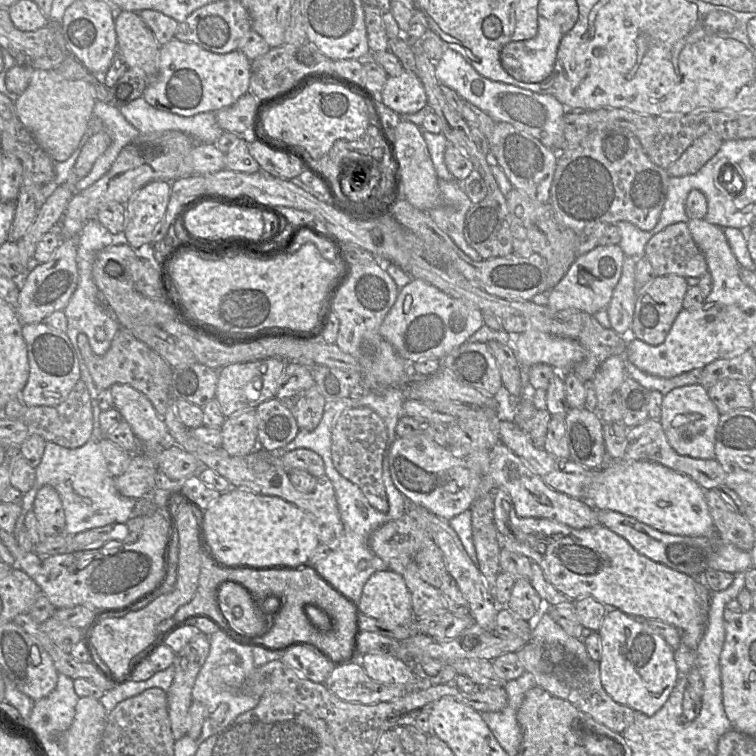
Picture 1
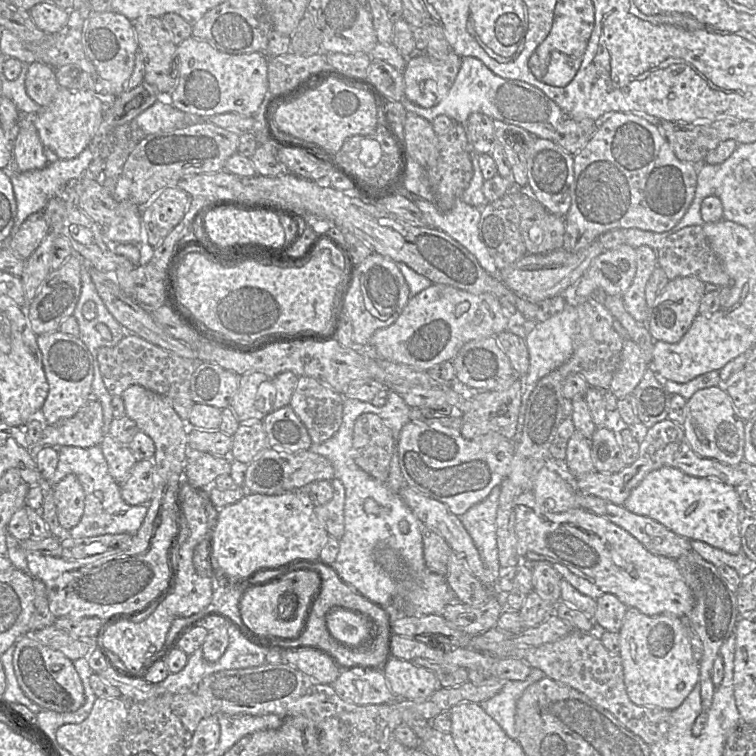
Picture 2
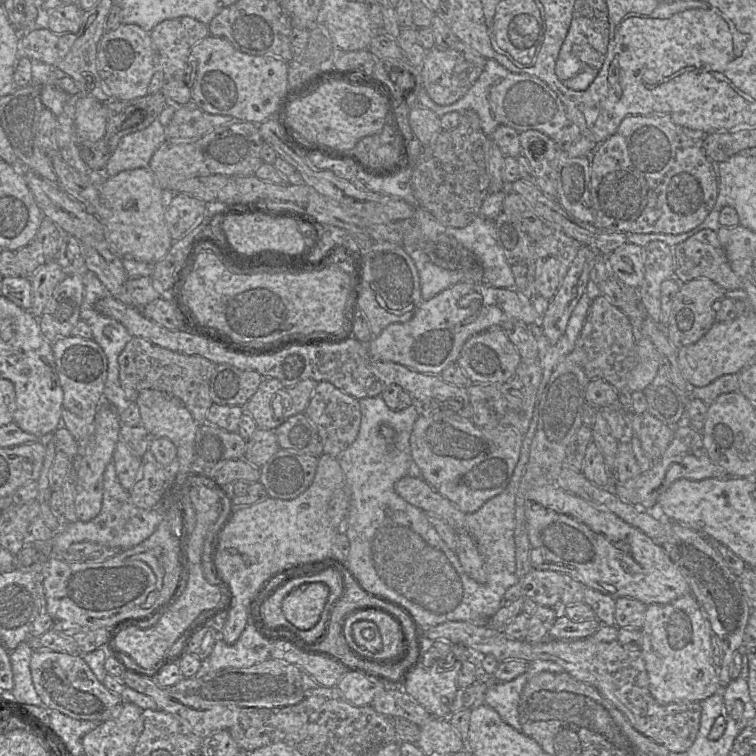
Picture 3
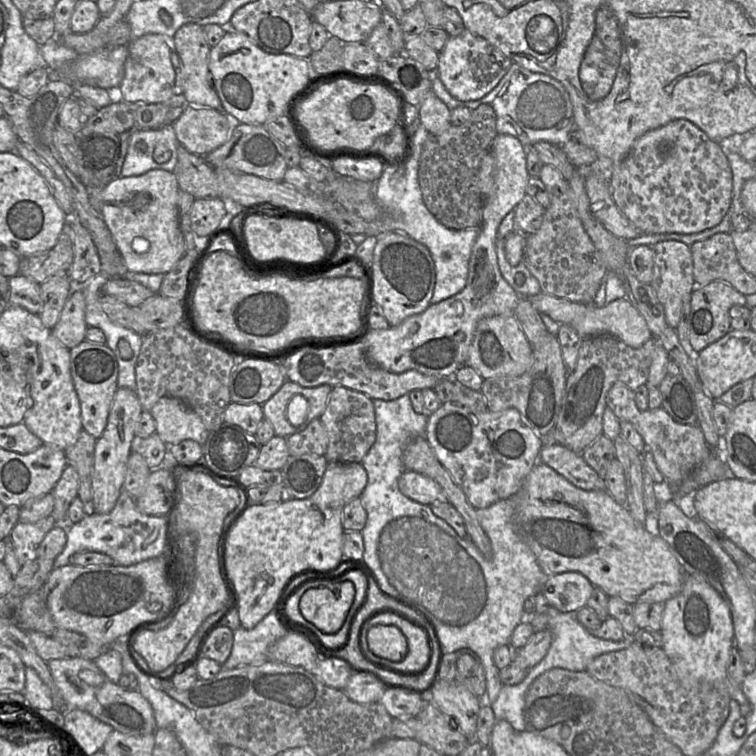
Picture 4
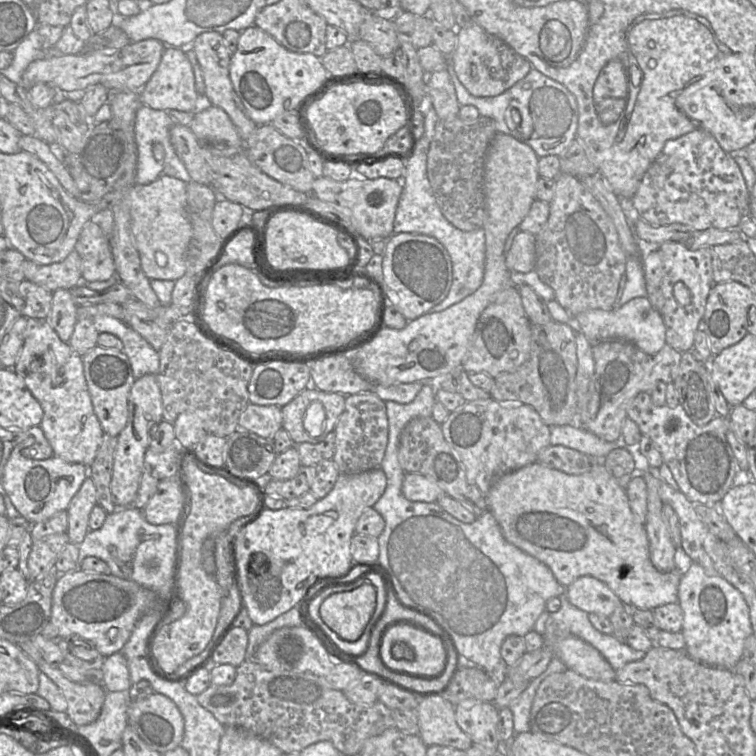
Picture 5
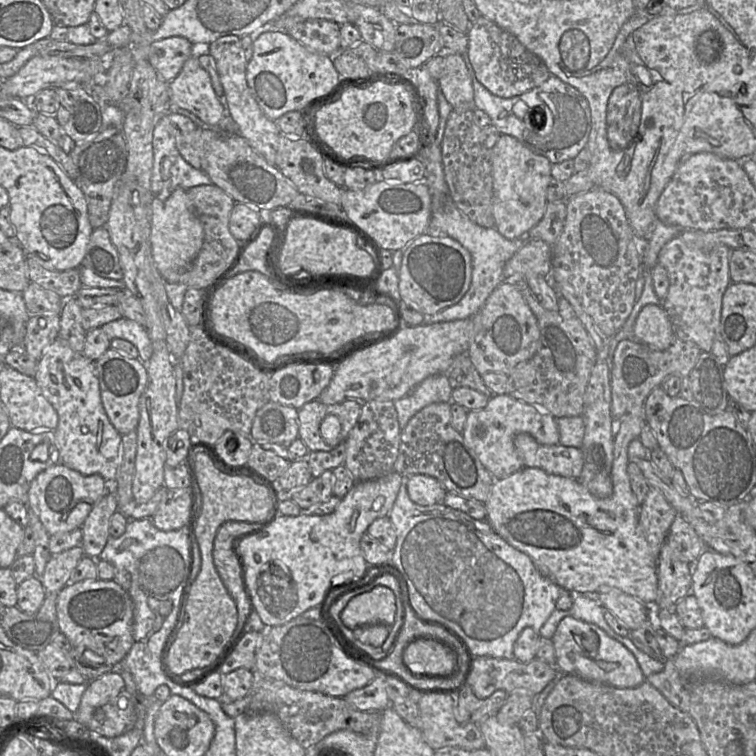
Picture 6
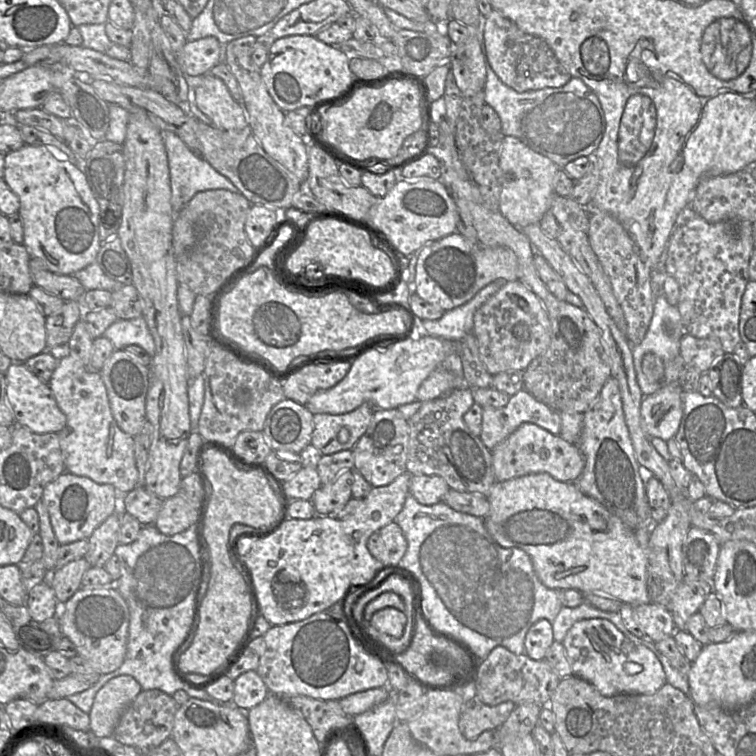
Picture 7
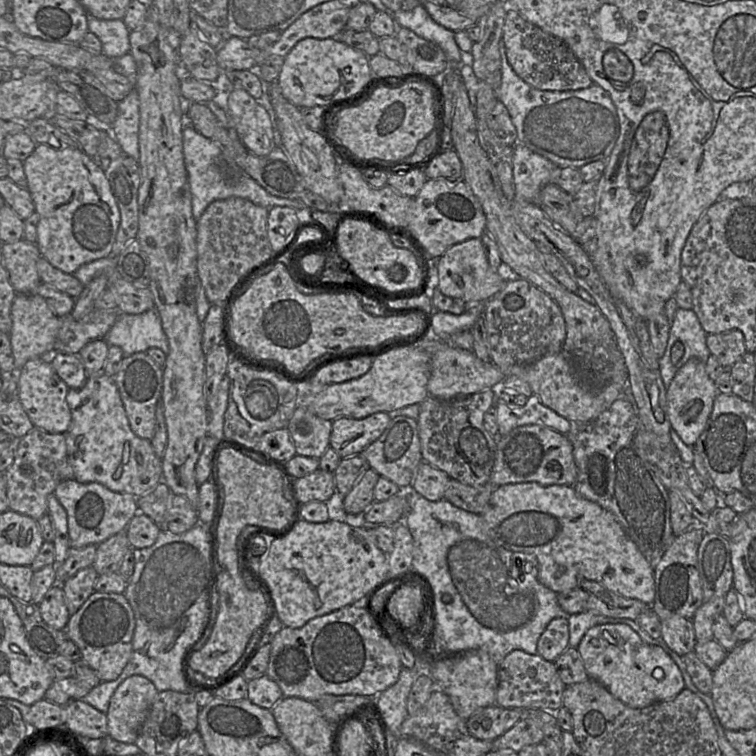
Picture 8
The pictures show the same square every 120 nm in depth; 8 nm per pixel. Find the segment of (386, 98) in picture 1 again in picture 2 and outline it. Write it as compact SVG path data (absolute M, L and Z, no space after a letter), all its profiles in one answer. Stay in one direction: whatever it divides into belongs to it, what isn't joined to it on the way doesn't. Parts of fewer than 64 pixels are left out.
M450 51L446 59L430 59L415 53L403 72L405 99L423 107L437 105L449 92L461 66L462 57Z

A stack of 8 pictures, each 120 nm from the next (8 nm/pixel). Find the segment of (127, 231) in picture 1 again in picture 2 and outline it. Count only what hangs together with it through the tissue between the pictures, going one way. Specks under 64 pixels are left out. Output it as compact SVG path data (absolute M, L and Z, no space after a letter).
M169 187L157 194L141 211L141 242L151 248L159 245L181 222L190 207L191 196Z

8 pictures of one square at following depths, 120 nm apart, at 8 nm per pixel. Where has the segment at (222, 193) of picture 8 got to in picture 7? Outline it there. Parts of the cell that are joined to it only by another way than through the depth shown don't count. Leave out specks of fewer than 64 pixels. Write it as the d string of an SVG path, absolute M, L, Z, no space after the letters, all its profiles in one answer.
M162 131L170 173L171 205L176 213L183 209L192 197L202 191L224 189L238 192L236 187L223 175L217 172L200 155L194 154L179 136L171 131Z

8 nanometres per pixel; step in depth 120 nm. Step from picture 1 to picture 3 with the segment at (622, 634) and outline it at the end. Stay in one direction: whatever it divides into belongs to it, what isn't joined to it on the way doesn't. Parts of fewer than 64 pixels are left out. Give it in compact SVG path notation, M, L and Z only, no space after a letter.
M688 593L667 604L647 607L640 648L652 696L662 704L700 702L721 689L713 660L712 631L699 604Z

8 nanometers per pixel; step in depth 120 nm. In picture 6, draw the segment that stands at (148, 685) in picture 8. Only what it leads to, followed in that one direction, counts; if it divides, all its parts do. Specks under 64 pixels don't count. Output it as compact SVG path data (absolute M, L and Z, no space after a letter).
M117 671L104 673L99 678L90 681L81 698L80 706L75 712L75 719L87 726L94 712L119 696L124 689L124 679Z

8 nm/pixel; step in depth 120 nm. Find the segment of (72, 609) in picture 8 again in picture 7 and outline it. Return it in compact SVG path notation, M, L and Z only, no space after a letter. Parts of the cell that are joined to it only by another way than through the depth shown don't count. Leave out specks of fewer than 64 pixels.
M85 558L74 560L62 568L47 571L44 583L51 585L60 603L65 603L82 587L82 577L90 567Z

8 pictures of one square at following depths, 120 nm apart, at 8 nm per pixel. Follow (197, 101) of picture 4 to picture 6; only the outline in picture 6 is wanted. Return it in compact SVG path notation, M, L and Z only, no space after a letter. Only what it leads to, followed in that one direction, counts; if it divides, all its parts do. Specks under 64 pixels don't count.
M236 35L223 36L210 43L209 54L214 58L224 95L227 101L228 113L233 118L237 132L244 137L249 145L260 154L268 164L275 165L281 130L276 121L267 118L253 98L246 79L246 68L250 59L246 58L240 37Z

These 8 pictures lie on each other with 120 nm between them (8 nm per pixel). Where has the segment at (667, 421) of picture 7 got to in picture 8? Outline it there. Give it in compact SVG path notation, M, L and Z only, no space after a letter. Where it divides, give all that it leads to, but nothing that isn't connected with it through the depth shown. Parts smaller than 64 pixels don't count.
M691 359L677 371L666 389L666 413L672 429L686 445L693 447L703 432L712 412L714 400L719 394L714 381L706 372L703 361Z

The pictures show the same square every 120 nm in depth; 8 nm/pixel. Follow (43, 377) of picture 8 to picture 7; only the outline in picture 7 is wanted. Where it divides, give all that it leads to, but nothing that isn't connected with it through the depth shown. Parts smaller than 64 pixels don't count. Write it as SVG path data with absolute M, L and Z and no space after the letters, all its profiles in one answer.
M12 363L4 373L6 394L17 426L26 427L34 433L58 433L66 425L66 416L58 407L47 382L35 376L24 363Z

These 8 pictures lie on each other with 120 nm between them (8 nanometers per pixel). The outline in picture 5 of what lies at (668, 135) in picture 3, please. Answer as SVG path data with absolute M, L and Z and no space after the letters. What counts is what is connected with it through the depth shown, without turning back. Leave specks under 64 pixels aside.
M696 129L665 143L629 202L636 216L654 227L683 224L705 231L711 228L737 229L740 220L749 215L749 199L750 192L733 157L720 147L710 133Z

